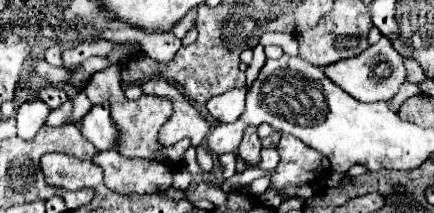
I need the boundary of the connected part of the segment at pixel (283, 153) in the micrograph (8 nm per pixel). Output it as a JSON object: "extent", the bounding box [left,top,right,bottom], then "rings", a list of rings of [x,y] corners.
{"extent":[269,134,331,194],"rings":[[[291,134],[281,136],[277,152],[279,152],[279,164],[275,170],[269,172],[271,176],[269,188],[275,190],[277,194],[285,194],[289,186],[311,184],[319,178],[329,176],[331,172],[329,160],[323,158],[323,154],[311,150]]]}

